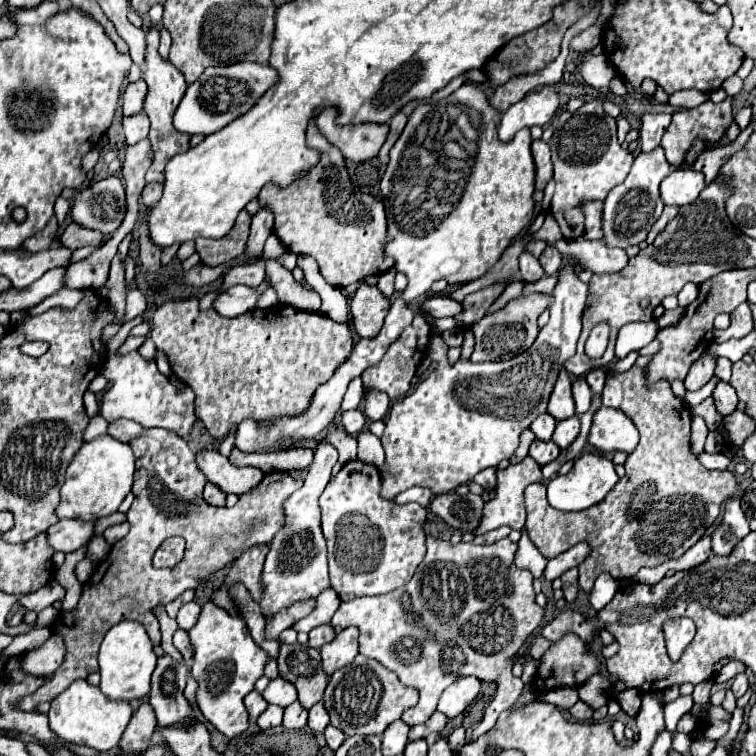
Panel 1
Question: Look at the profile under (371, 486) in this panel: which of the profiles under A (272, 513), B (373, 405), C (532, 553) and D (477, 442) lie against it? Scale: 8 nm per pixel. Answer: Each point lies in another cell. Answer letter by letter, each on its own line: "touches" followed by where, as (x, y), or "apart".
A: apart
B: apart
C: apart
D: touches (381, 487)

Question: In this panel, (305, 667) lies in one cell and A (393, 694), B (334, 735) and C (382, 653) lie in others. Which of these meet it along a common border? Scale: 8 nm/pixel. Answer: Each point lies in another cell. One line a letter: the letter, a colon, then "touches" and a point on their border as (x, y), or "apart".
A: touches (324, 688)
B: apart
C: apart

